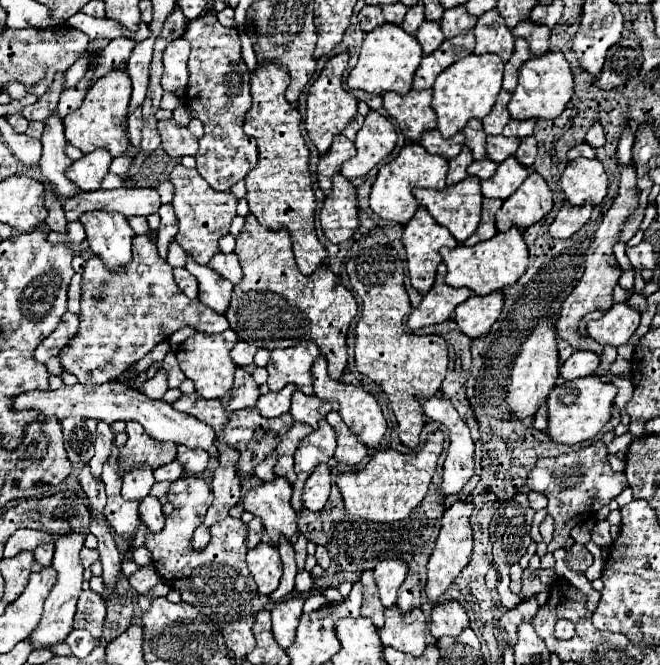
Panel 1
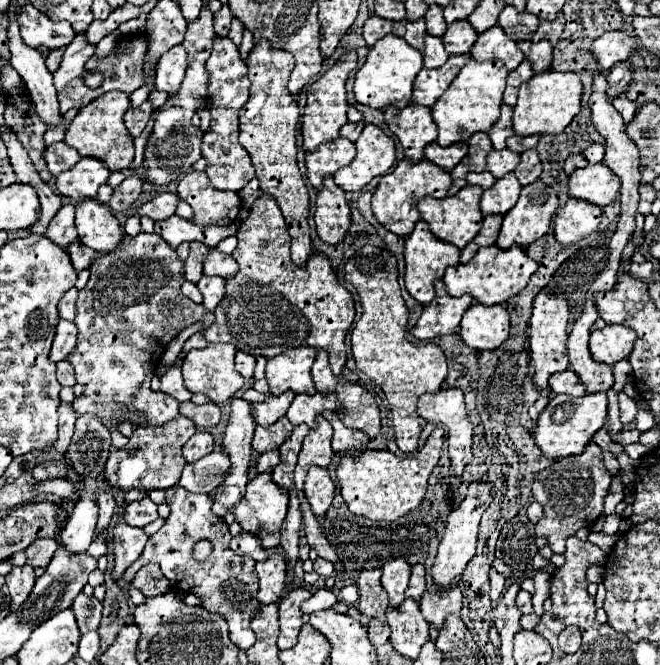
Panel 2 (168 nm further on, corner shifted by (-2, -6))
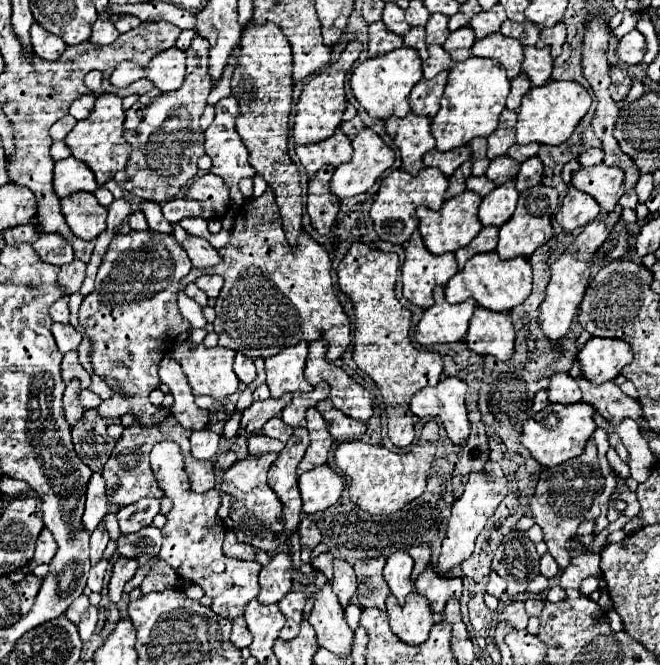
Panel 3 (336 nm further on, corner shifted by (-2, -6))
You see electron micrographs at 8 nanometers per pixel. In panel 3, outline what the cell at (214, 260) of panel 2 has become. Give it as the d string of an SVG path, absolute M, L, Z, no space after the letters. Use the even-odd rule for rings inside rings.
M191 236L191 238L187 238L183 242L183 248L185 248L185 252L191 258L195 268L213 268L213 266L217 266L221 262L219 252L203 238Z

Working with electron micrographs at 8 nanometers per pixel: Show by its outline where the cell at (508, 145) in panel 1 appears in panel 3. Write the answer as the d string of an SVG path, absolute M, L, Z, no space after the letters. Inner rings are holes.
M499 156L499 158L491 160L485 176L489 180L493 180L497 186L501 186L507 180L515 180L517 172L519 172L519 162L517 160L511 160L509 156Z

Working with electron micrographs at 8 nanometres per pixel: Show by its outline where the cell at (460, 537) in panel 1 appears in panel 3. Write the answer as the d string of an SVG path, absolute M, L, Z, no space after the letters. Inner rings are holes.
M489 460L485 464L483 472L469 474L463 496L459 500L455 500L455 504L451 508L447 534L443 538L443 546L441 546L441 554L439 554L439 562L437 562L437 566L443 574L447 574L451 568L459 566L463 560L467 560L471 556L473 546L475 546L475 538L479 536L487 518L495 512L495 508L501 504L501 500L505 496L507 496L507 480L505 480L505 474L497 462Z

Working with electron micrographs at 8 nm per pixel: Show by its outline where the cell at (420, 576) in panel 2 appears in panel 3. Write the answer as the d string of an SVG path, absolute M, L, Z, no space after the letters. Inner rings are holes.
M421 544L421 546L415 546L409 550L409 556L415 560L415 568L413 568L413 574L411 574L411 582L417 580L417 576L429 566L429 556L431 556L431 550L427 544Z

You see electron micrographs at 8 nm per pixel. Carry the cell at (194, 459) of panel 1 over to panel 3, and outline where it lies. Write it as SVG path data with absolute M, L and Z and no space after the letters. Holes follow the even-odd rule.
M211 428L205 430L193 430L191 434L191 454L199 460L213 460L217 454L219 434Z

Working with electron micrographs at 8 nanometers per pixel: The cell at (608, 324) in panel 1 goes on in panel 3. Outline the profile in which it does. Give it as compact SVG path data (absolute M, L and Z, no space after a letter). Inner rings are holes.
M591 338L577 354L581 372L593 384L613 380L633 360L631 344L615 338Z

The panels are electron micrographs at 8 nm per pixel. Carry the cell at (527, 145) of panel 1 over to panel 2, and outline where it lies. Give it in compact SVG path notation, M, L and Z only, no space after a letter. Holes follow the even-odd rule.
M527 150L521 154L521 162L515 170L515 176L517 176L521 186L527 186L539 178L541 170L543 170L543 166L541 166L541 160L537 156L537 150Z

